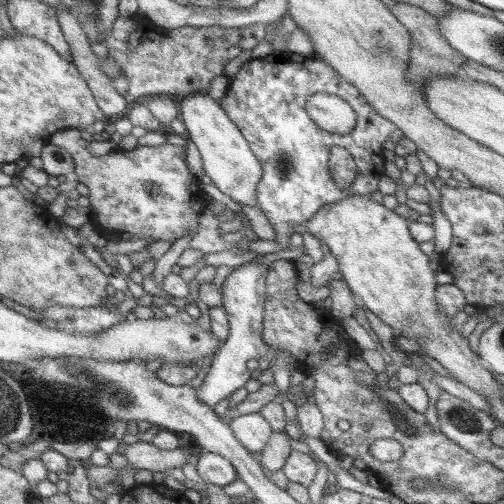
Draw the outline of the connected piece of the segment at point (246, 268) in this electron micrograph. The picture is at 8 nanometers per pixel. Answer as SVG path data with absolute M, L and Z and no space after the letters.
M249 262L234 268L232 274L225 279L220 296L222 297L222 308L226 309L229 314L229 335L214 354L212 366L204 378L204 383L197 388L197 397L205 405L214 408L216 403L224 400L224 398L228 400L235 390L245 386L251 378L251 372L246 367L246 362L251 358L270 360L270 370L274 372L274 384L277 385L282 395L289 390L291 378L295 375L290 372L290 367L294 366L295 369L302 371L298 362L292 360L287 354L270 348L263 339L262 325L268 270L270 270L269 265Z

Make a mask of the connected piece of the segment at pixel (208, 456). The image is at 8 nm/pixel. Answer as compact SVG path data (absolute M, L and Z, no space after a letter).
M205 451L198 458L197 472L200 481L225 487L237 479L234 465L223 456Z

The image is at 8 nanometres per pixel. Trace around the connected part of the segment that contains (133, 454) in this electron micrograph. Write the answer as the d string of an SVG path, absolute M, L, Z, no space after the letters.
M142 440L124 447L124 458L132 468L138 470L151 470L152 472L167 473L171 468L182 468L184 464L192 461L192 454L185 446L174 450L160 450L151 442Z

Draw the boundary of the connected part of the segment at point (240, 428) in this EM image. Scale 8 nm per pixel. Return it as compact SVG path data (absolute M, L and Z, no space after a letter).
M263 412L232 418L232 422L228 426L230 426L234 437L250 452L260 453L272 435L272 427L266 423Z

